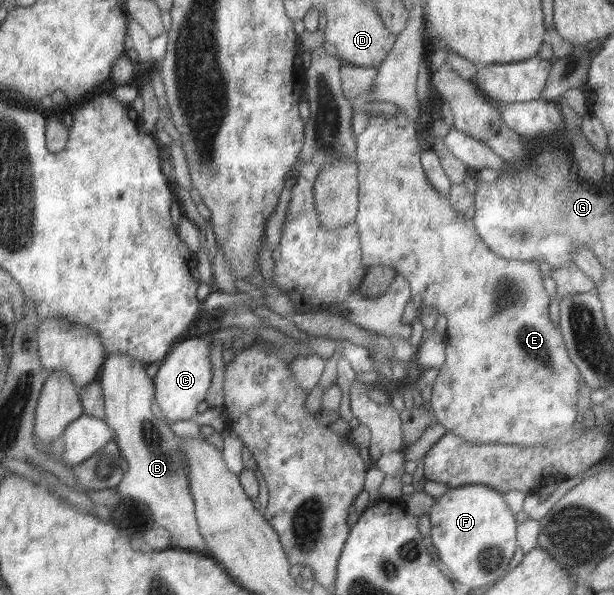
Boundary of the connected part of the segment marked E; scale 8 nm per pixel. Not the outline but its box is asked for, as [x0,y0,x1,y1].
[356,114,582,446]

